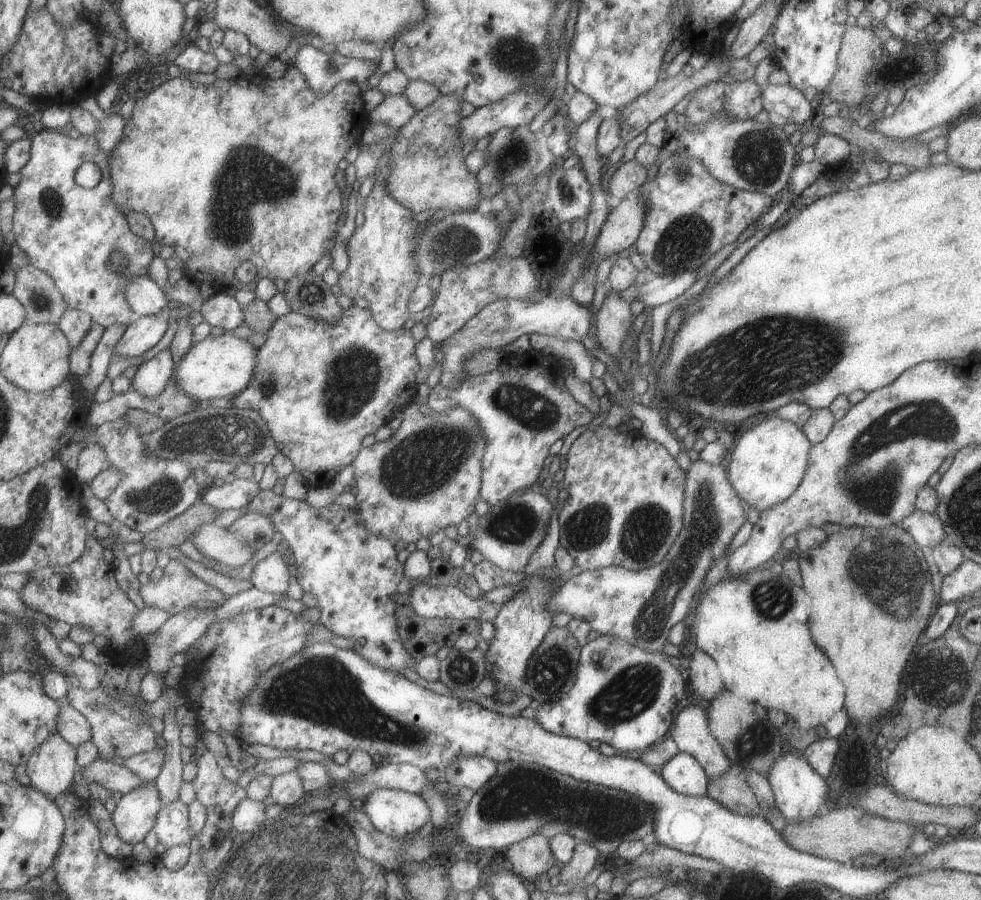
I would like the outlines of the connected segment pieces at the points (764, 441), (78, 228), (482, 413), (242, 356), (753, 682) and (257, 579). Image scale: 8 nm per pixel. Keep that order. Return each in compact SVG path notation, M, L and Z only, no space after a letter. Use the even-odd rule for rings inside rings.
M781 417L769 418L749 428L734 442L726 464L729 482L740 500L759 512L789 498L799 486L808 468L808 452L812 444L805 433Z
M43 128L31 139L31 160L20 170L21 179L15 187L14 231L18 246L29 256L31 264L55 279L69 309L89 313L95 323L104 327L113 324L127 327L136 315L126 296L126 286L130 277L149 274L149 266L157 255L157 245L135 234L128 216L115 204L110 158L95 136L81 135L73 139L69 133ZM85 162L94 162L102 172L103 177L92 189L83 188L75 182L77 168Z
M535 350L527 352L525 356L511 356L511 358L505 354L495 370L474 377L467 376L457 388L449 389L448 395L439 394L438 382L437 386L430 388L427 404L433 413L440 413L449 407L464 408L481 426L486 447L480 460L479 496L489 505L503 500L517 490L529 489L544 470L543 460L549 455L549 446L555 440L567 436L573 428L592 423L594 415L569 394L557 359L547 354L541 356L539 351Z
M225 332L221 336L207 335L192 344L182 362L176 365L174 380L193 402L203 405L215 398L231 398L250 382L256 366L256 353L247 339L240 339Z
M768 565L745 575L726 576L705 593L688 621L688 628L692 635L690 647L702 650L715 661L725 689L766 710L781 710L801 730L807 730L825 724L841 710L845 690L825 654L809 638L809 598L803 590L783 573L773 575Z
M273 552L257 562L252 569L249 580L253 587L266 593L284 594L292 580L283 560L277 552Z

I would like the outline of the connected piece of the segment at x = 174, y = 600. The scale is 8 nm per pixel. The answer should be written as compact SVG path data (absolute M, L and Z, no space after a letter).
M171 561L163 572L161 580L140 586L141 596L149 607L158 606L170 615L176 615L199 600L221 604L226 599L217 588L195 577L183 562Z

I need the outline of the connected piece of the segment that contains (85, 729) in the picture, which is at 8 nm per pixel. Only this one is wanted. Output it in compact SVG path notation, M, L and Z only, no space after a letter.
M67 697L63 699L62 713L58 718L58 732L78 750L91 743L94 737L89 719Z

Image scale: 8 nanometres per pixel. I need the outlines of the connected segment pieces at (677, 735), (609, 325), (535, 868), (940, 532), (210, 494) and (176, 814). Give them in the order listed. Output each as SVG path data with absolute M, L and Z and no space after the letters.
M700 703L682 709L672 722L668 735L681 753L693 756L708 778L714 779L731 771L731 766L722 746L709 732L705 707Z
M609 289L595 314L597 342L605 353L621 360L624 364L626 359L622 356L620 344L632 320L629 303L625 302L616 291Z
M529 835L523 840L517 841L508 846L505 856L511 863L512 871L517 874L525 883L532 882L539 874L545 873L556 863L552 855L548 839L541 835Z
M915 509L897 524L917 543L917 546L925 552L946 540L943 524L936 514L924 513Z
M254 478L237 479L230 483L214 483L205 489L204 503L218 509L241 509L260 491Z
M181 801L163 805L154 831L167 848L191 844L193 836L189 807Z

